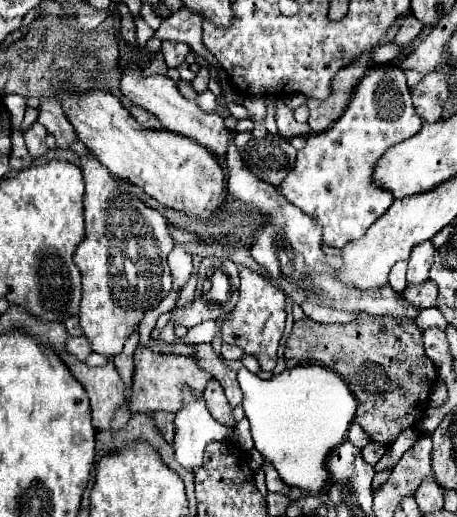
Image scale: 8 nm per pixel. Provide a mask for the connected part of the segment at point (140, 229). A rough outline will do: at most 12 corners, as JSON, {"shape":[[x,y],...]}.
{"shape":[[82,158],[78,316],[122,352],[170,292],[166,218]]}

